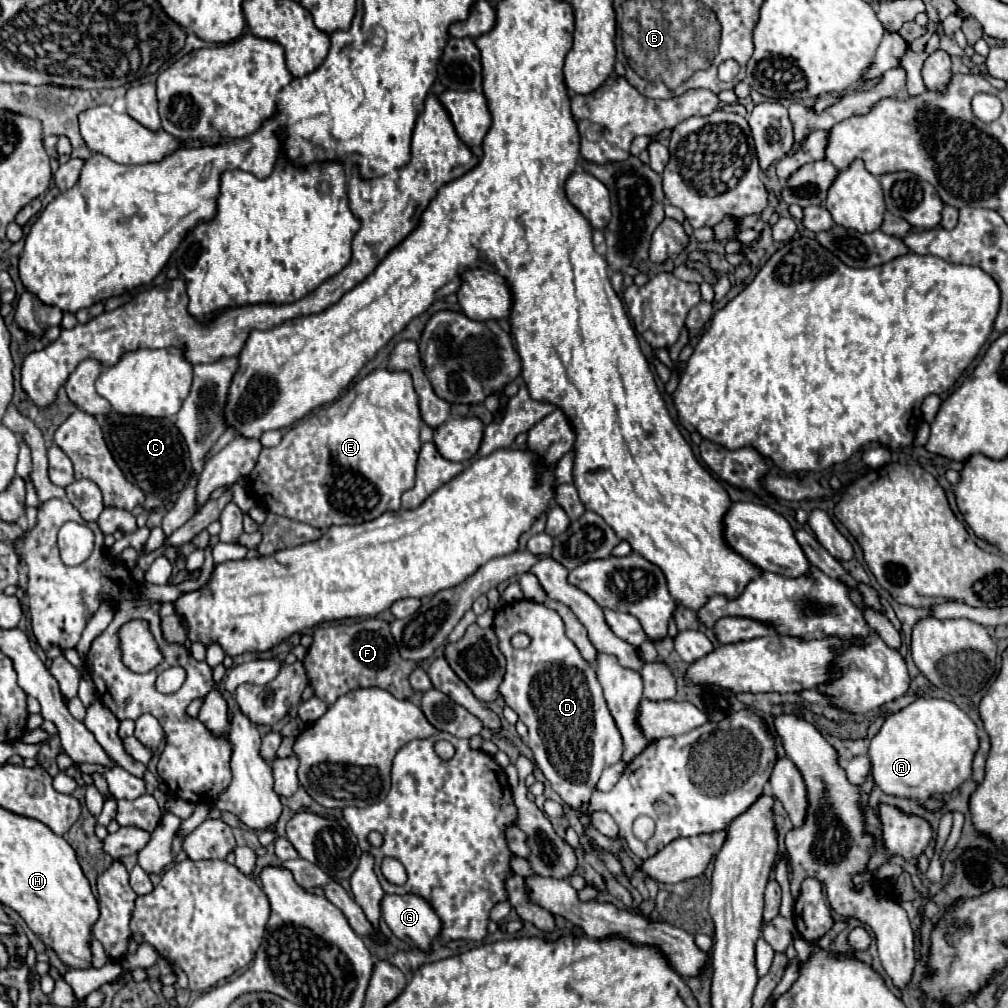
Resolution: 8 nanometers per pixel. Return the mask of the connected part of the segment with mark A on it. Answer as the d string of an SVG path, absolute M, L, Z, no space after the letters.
M916 698L900 712L890 714L884 726L880 728L880 732L874 736L868 752L872 762L872 776L876 786L880 786L884 794L894 794L894 796L904 796L904 798L914 798L924 802L932 794L952 792L954 788L970 780L972 758L978 750L978 744L980 740L976 734L976 724L954 702L942 698Z

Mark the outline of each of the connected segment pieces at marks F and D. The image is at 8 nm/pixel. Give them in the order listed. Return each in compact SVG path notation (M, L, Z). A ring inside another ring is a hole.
M366 618L356 624L338 624L316 628L314 642L306 652L304 668L314 688L314 694L326 704L334 704L342 694L356 688L378 686L404 700L414 694L408 676L418 664L414 660L402 660L398 646L390 634L388 622L378 618Z
M532 600L506 604L502 610L496 612L494 630L498 636L500 650L504 652L508 662L504 680L500 684L500 694L506 700L506 704L518 714L518 718L528 726L528 746L542 774L550 782L552 790L562 798L562 802L566 802L568 806L576 810L580 808L582 802L590 800L590 794L594 792L602 770L610 764L616 764L622 758L622 736L614 724L614 718L610 716L596 672L580 656L574 642L566 636L564 624L558 612L552 608L546 608L544 604L538 604ZM518 632L530 636L528 648L516 650L510 644L510 638Z

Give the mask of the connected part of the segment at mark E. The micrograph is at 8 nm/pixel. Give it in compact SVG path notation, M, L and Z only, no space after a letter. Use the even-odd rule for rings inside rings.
M386 368L372 370L330 406L316 410L296 426L288 428L278 446L262 448L258 464L250 474L252 490L264 500L270 512L306 522L320 530L334 524L374 520L388 510L398 510L402 492L414 486L416 458L422 446L420 426L418 394L414 392L410 372L390 372Z

